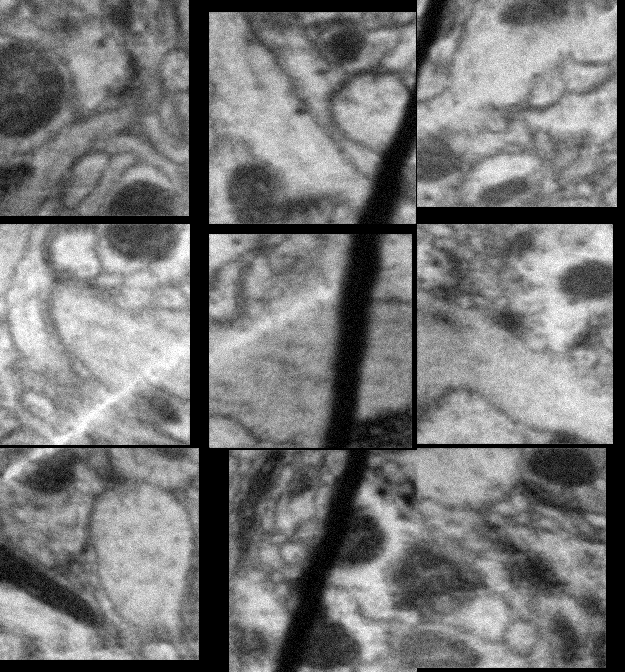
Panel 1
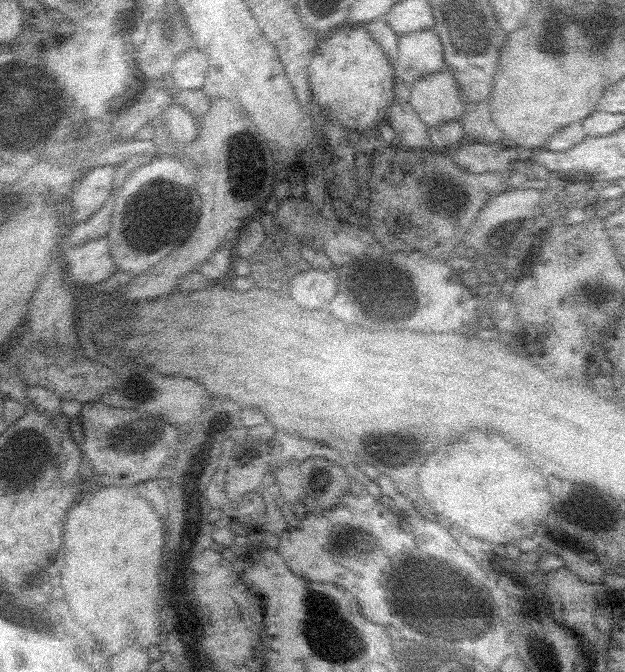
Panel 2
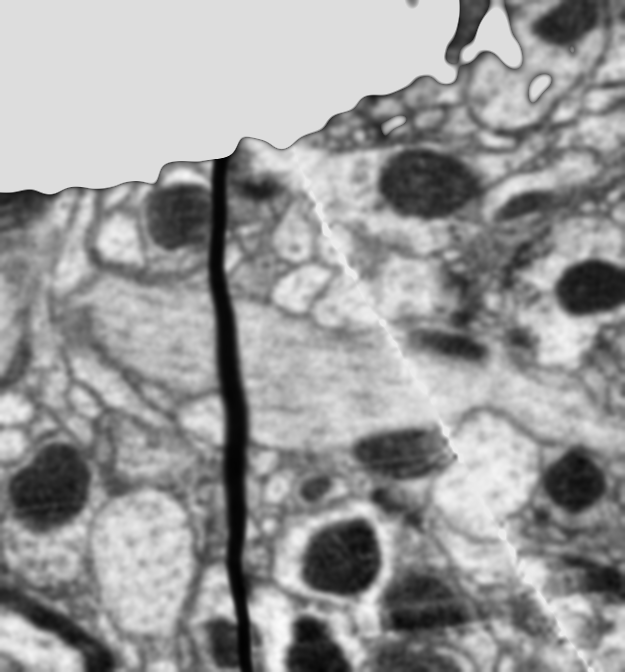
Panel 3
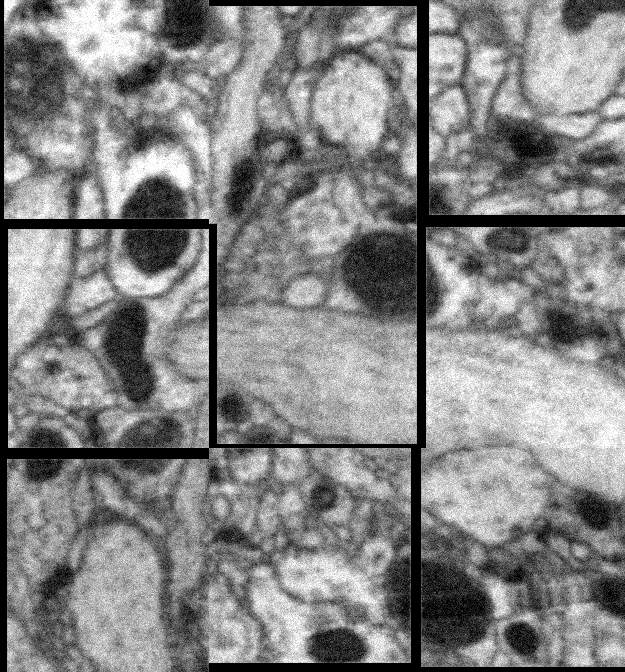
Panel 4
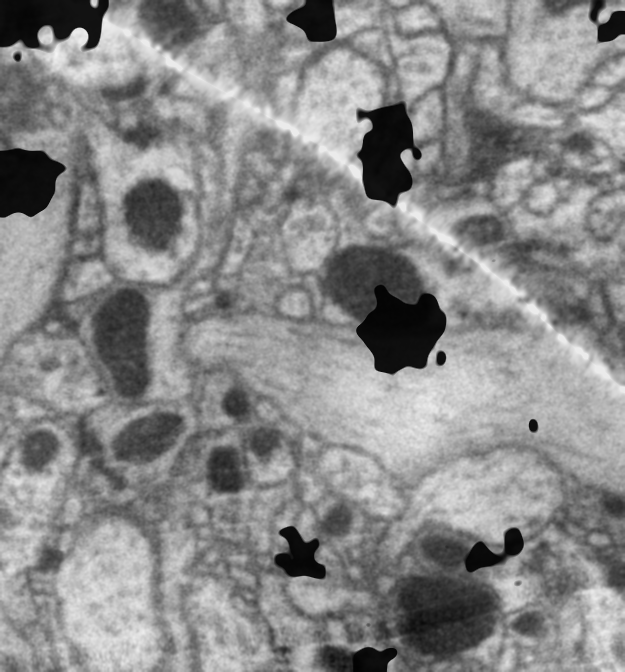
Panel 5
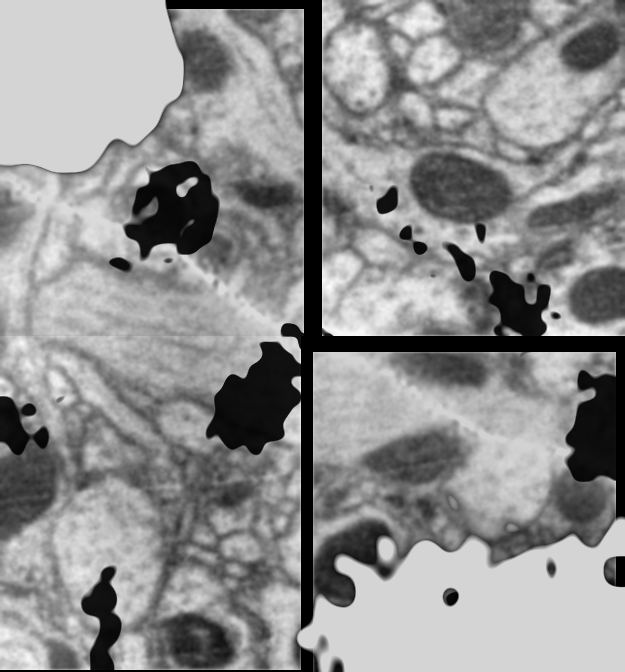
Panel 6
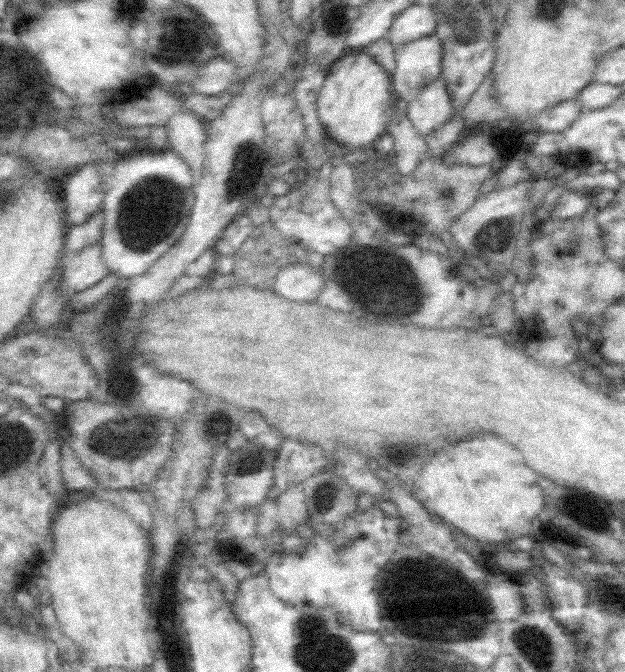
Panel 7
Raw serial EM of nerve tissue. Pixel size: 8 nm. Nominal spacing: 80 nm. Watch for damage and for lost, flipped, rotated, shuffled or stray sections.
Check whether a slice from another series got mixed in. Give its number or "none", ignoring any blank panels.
none

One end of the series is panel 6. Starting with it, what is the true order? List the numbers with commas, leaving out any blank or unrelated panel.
6, 3, 1, 2, 7, 4, 5

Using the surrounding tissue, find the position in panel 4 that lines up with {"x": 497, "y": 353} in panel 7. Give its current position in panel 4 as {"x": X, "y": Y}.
{"x": 520, "y": 355}

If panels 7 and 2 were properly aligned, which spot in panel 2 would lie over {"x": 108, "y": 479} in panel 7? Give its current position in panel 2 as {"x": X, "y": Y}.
{"x": 121, "y": 475}

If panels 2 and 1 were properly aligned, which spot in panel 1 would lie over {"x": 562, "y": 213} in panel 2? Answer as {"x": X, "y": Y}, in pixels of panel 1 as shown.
{"x": 556, "y": 184}

